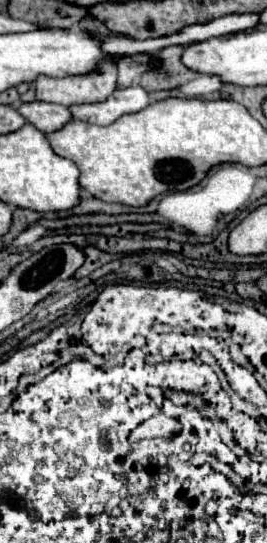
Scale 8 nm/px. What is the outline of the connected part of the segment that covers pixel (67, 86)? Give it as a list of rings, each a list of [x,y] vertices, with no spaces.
[[[111,60],[101,62],[101,70],[85,76],[49,78],[39,76],[35,82],[39,102],[55,102],[61,106],[103,102],[113,94],[117,82],[117,66]]]

